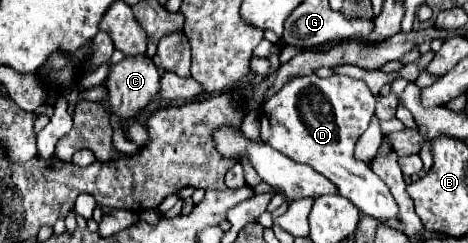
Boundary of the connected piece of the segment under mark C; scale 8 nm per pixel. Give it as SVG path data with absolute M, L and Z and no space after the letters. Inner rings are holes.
M147 53L131 55L111 65L105 79L111 111L121 119L133 117L157 95L159 79L161 73Z

